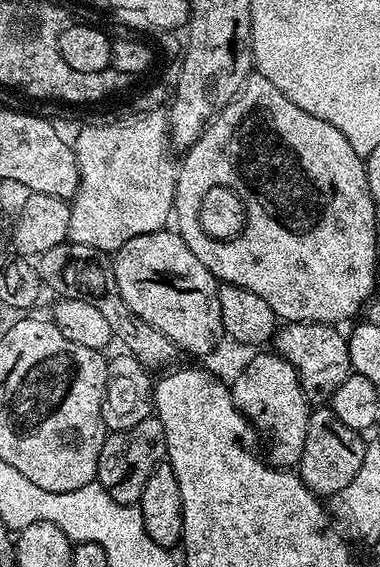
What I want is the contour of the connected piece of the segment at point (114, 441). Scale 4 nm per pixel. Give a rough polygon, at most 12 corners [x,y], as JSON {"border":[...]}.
{"border":[[155,417],[114,431],[98,453],[95,482],[114,501],[139,504],[165,462]]}

